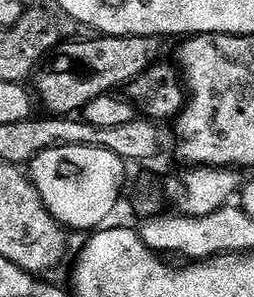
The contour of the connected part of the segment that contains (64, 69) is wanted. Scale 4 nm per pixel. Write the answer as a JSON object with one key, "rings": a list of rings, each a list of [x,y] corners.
{"rings":[[[96,34],[91,38],[93,40],[76,40],[73,44],[61,43],[47,67],[35,73],[34,92],[39,103],[40,100],[44,103],[45,113],[61,118],[83,113],[84,107],[94,102],[94,98],[123,89],[132,81],[137,80],[143,72],[148,71],[154,62],[161,59],[162,40],[158,36],[101,36]]]}

